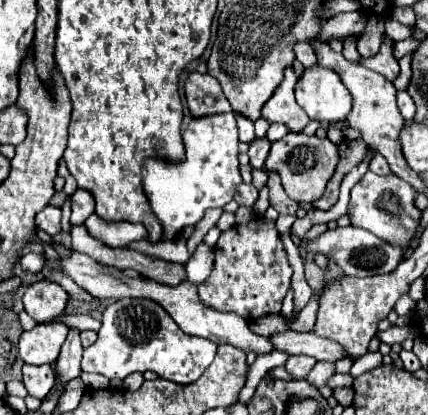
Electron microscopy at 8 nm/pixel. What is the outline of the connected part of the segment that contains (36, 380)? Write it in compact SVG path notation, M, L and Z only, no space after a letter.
M24 365L22 373L24 373L22 381L28 389L28 395L32 397L44 399L54 385L54 373L50 365Z

